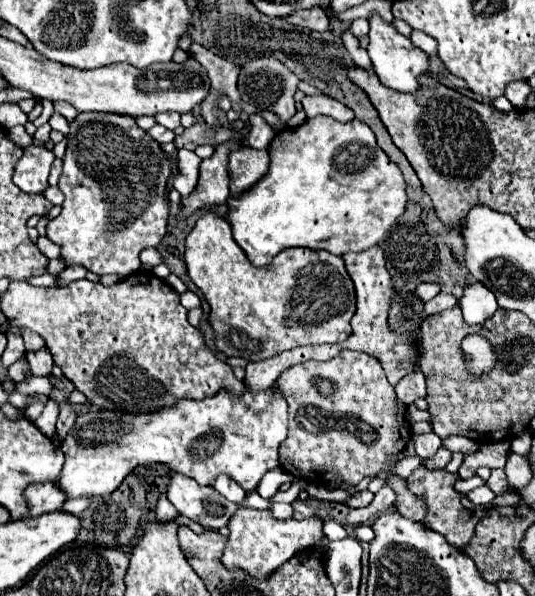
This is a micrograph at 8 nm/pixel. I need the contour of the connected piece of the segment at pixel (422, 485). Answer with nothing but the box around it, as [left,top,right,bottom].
[407,468,481,554]

